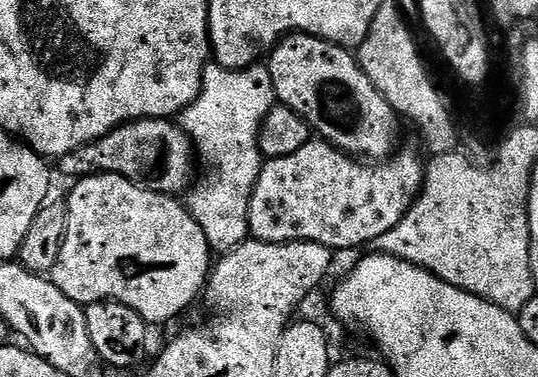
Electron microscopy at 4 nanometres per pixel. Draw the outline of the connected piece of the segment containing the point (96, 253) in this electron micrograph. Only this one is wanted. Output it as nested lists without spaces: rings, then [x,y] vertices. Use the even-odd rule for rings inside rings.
[[[103,174],[102,176],[83,176],[76,181],[77,184],[69,192],[67,207],[69,217],[67,218],[67,230],[65,231],[65,241],[59,250],[59,262],[55,262],[51,278],[67,298],[71,298],[76,304],[88,306],[98,304],[101,300],[114,300],[123,306],[131,306],[139,315],[148,320],[150,325],[165,324],[168,320],[176,318],[180,312],[185,312],[197,300],[197,295],[204,293],[207,288],[207,281],[211,275],[211,249],[199,222],[189,213],[188,207],[180,199],[165,196],[161,192],[152,192],[146,188],[140,188],[137,184],[132,184],[127,178],[116,176],[115,174]]]

